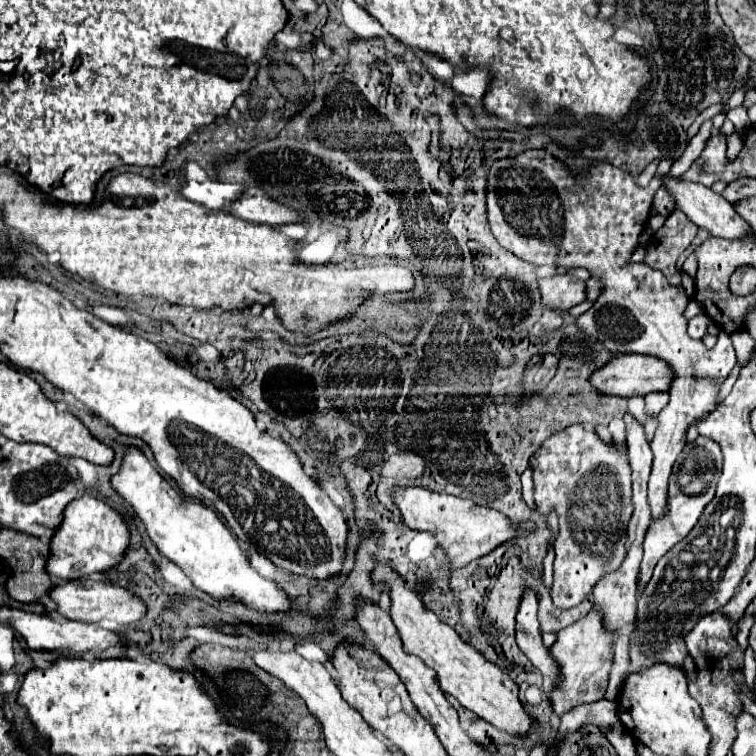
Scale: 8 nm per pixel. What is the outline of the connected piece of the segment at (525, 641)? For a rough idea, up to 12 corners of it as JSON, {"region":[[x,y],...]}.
{"region":[[525,590],[517,612],[517,646],[547,680],[559,664],[543,644],[537,600]]}

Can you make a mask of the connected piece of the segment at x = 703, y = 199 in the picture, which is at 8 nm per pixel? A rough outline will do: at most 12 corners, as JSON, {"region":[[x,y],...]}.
{"region":[[663,180],[699,228],[725,240],[755,236],[711,188]]}

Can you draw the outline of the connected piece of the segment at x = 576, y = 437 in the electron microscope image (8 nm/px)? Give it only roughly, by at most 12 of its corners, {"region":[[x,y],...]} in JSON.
{"region":[[573,424],[529,460],[557,510],[553,604],[577,606],[623,560],[631,468]]}

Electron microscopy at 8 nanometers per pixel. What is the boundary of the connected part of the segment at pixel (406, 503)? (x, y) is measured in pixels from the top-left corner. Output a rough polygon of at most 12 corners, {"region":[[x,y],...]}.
{"region":[[395,488],[411,530],[433,532],[453,570],[537,530],[427,488]]}

